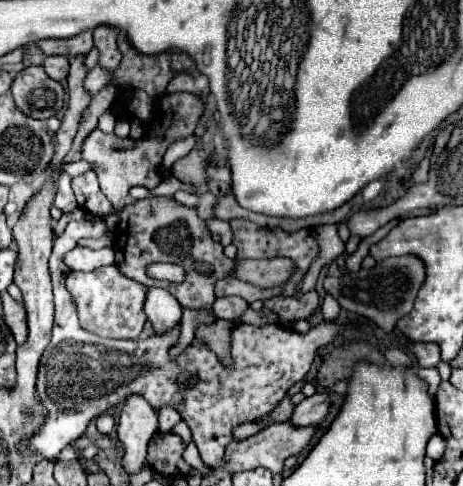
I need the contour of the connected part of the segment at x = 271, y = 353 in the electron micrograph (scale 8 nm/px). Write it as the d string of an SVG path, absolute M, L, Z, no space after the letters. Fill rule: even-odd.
M72 220L64 234L54 242L50 272L54 282L56 318L52 340L42 354L36 380L36 392L40 404L46 408L46 420L30 438L22 438L16 444L16 450L22 456L42 456L46 460L56 460L68 444L86 432L94 418L112 406L124 404L126 396L140 394L154 408L172 406L178 410L182 420L192 430L202 462L206 466L222 464L224 448L234 440L232 428L242 422L254 422L256 418L272 412L274 406L286 396L288 388L302 380L310 370L316 350L322 344L330 344L342 332L342 328L336 324L320 324L310 328L310 332L300 334L290 328L280 328L278 324L264 328L238 324L230 330L230 366L224 366L214 350L210 350L204 340L196 338L178 356L170 356L170 348L176 346L180 338L180 324L170 332L154 334L146 340L112 340L94 336L78 322L74 298L66 288L66 276L70 274L70 268L64 264L64 254L76 248L80 238L88 238L90 234L100 238L102 232L102 220L94 224L86 220ZM182 372L188 376L198 376L198 382L190 384L190 380L186 380L180 384L178 376Z

